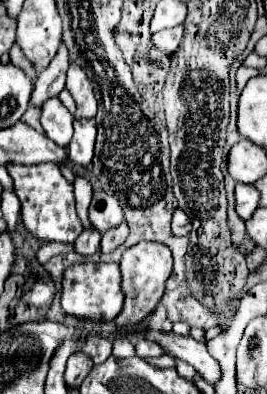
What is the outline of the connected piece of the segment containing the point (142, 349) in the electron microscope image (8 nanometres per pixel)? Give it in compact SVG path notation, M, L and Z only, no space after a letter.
M137 339L137 355L139 357L159 357L161 355L161 345L149 341L149 339Z

